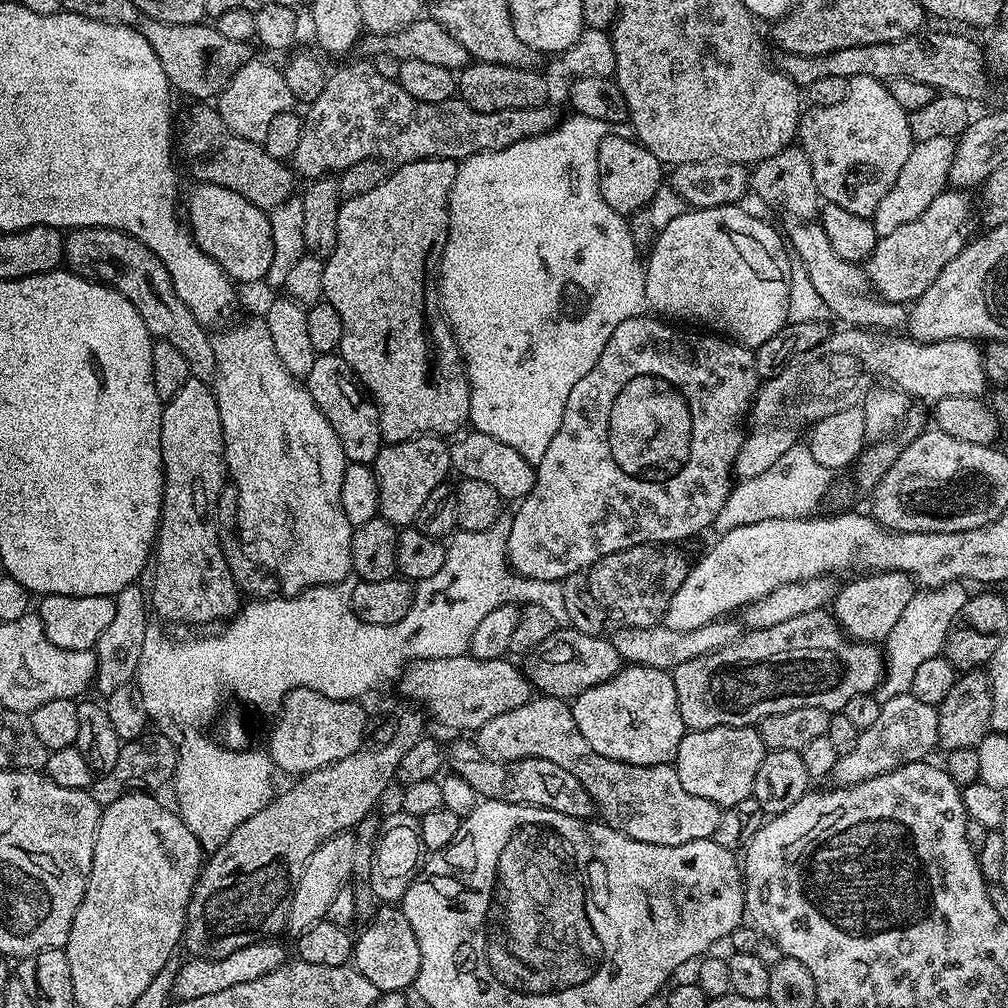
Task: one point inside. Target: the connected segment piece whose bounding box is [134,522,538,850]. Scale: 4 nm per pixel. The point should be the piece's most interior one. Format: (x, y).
(273, 645)

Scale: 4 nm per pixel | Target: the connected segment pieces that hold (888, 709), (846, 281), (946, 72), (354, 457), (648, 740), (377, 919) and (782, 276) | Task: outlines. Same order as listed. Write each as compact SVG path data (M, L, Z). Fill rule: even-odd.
M911 694L890 698L880 705L880 713L874 726L861 732L849 752L843 753L834 766L830 780L833 785L845 788L858 782L866 782L880 774L886 774L903 764L924 760L938 744L937 705L918 702Z
M792 220L789 223L786 240L794 253L795 259L804 267L816 296L845 325L865 330L900 330L906 324L905 305L883 300L876 295L867 271L860 264L846 262L846 258L838 258L834 246L830 246L830 238L826 238L826 230L818 222Z
M936 36L932 44L927 44L921 38L909 38L906 40L895 40L894 42L878 42L870 46L850 46L846 50L831 52L825 56L799 56L793 52L785 52L779 58L778 67L780 71L794 81L794 83L806 86L818 78L874 78L875 80L890 81L894 78L910 78L914 82L926 82L926 86L936 89L937 93L948 93L960 96L967 102L973 102L988 88L988 76L984 73L986 69L986 52L980 48L968 36Z
M336 352L317 355L314 367L306 378L306 387L318 410L326 414L326 422L334 426L334 434L338 434L338 442L342 442L345 461L372 464L384 444L380 429L380 409L343 356Z
M641 664L621 667L614 678L578 694L571 701L570 707L574 722L578 730L582 730L582 738L586 738L591 751L634 766L672 764L686 731L682 722L682 710L678 710L678 694L674 690L671 671L663 672Z
M381 906L374 914L372 920L363 925L364 933L357 935L354 940L354 967L357 972L370 978L380 993L398 991L404 992L415 985L420 969L420 951L418 950L418 938L414 938L414 929L410 922L406 922L406 914L400 906Z
M723 204L717 208L694 208L685 210L682 214L679 214L678 218L670 222L668 226L657 231L650 245L650 251L652 251L652 253L646 256L644 281L646 282L648 306L653 313L659 314L661 317L667 318L672 322L680 322L676 320L689 320L692 324L701 324L701 326L704 327L701 329L711 330L713 333L719 334L729 340L734 340L736 343L745 346L755 346L766 342L766 338L774 338L774 334L778 334L778 330L782 330L785 324L789 323L788 299L792 296L793 257L786 247L785 237L781 235L781 233L779 236L766 221L759 220L756 216L751 216L751 214L744 209L744 206Z

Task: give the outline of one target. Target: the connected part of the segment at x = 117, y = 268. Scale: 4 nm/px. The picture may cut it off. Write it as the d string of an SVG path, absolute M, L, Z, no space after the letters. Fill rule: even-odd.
M77 228L69 231L64 241L64 264L76 275L106 284L130 298L130 302L134 302L134 310L142 314L142 322L146 322L149 334L182 350L191 379L215 385L218 362L214 359L213 337L209 329L190 314L186 302L178 298L166 266L162 266L158 257L142 242L113 228Z

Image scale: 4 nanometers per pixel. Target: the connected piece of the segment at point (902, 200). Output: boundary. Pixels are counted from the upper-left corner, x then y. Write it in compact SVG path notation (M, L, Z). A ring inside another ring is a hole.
M950 137L913 143L910 158L906 158L906 166L902 166L898 174L898 182L890 186L890 194L878 202L876 211L870 217L877 237L890 234L890 230L898 230L898 226L906 222L914 222L914 218L918 218L918 214L922 214L922 210L926 210L926 206L930 206L930 202L934 202L934 198L949 187L948 175L955 149L954 140Z

